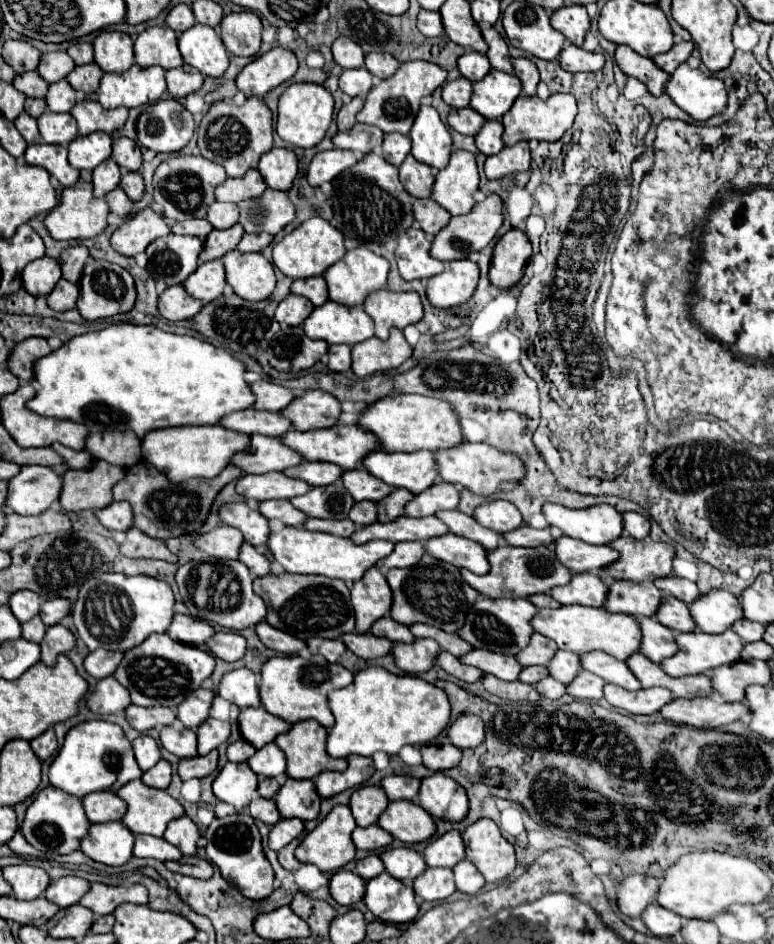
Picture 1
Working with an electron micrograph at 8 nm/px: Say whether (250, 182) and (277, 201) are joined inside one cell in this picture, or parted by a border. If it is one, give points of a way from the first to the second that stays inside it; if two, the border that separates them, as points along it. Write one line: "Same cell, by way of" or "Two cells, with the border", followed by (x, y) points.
Two cells, with the border (237, 203), (242, 202), (242, 200), (259, 198), (266, 191), (267, 187)

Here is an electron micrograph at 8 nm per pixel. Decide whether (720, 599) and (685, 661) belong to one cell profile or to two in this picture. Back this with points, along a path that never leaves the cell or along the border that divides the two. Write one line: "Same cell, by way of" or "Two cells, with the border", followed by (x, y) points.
Two cells, with the border (698, 630), (708, 634), (723, 634), (726, 630), (731, 629)

